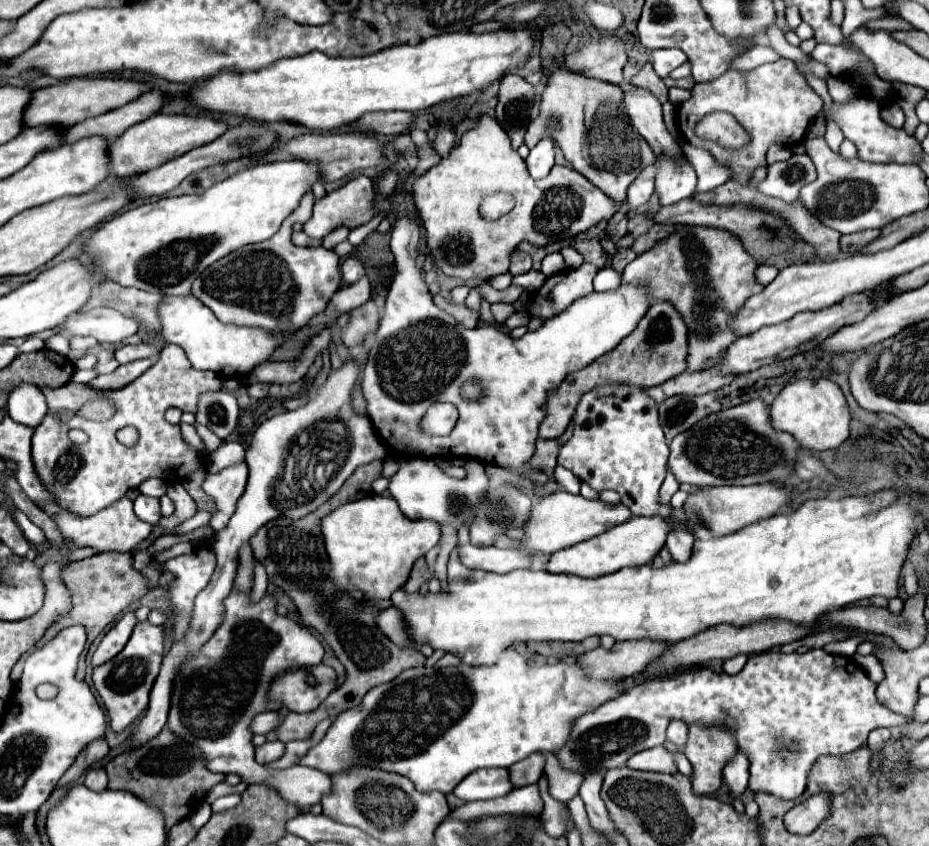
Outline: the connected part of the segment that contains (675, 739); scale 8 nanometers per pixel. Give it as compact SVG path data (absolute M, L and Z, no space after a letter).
M674 719L670 725L668 725L668 739L672 743L676 743L678 747L684 747L686 739L688 739L688 725L680 719Z

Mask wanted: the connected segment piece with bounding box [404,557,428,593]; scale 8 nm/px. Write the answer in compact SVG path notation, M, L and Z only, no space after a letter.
M420 557L420 559L414 563L414 567L412 567L412 575L410 575L408 583L404 585L404 589L406 589L408 593L418 591L418 589L428 581L428 579L424 577L424 567L426 567L426 559L424 559L424 557Z

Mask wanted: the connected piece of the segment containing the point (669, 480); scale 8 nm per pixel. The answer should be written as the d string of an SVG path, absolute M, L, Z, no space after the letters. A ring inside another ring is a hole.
M668 469L666 479L664 479L662 487L660 487L660 497L662 497L662 501L664 501L664 503L670 503L670 497L672 497L676 491L678 491L678 481L676 481L674 473Z

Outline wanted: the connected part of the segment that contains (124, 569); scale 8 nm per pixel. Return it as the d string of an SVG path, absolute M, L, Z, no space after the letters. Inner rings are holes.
M98 553L82 561L68 563L62 571L62 583L70 591L72 597L72 609L58 617L44 633L42 641L48 637L54 637L60 629L70 625L84 625L90 635L96 633L96 637L104 631L106 625L110 625L128 605L142 598L148 591L147 580L132 569L132 555L130 553Z

